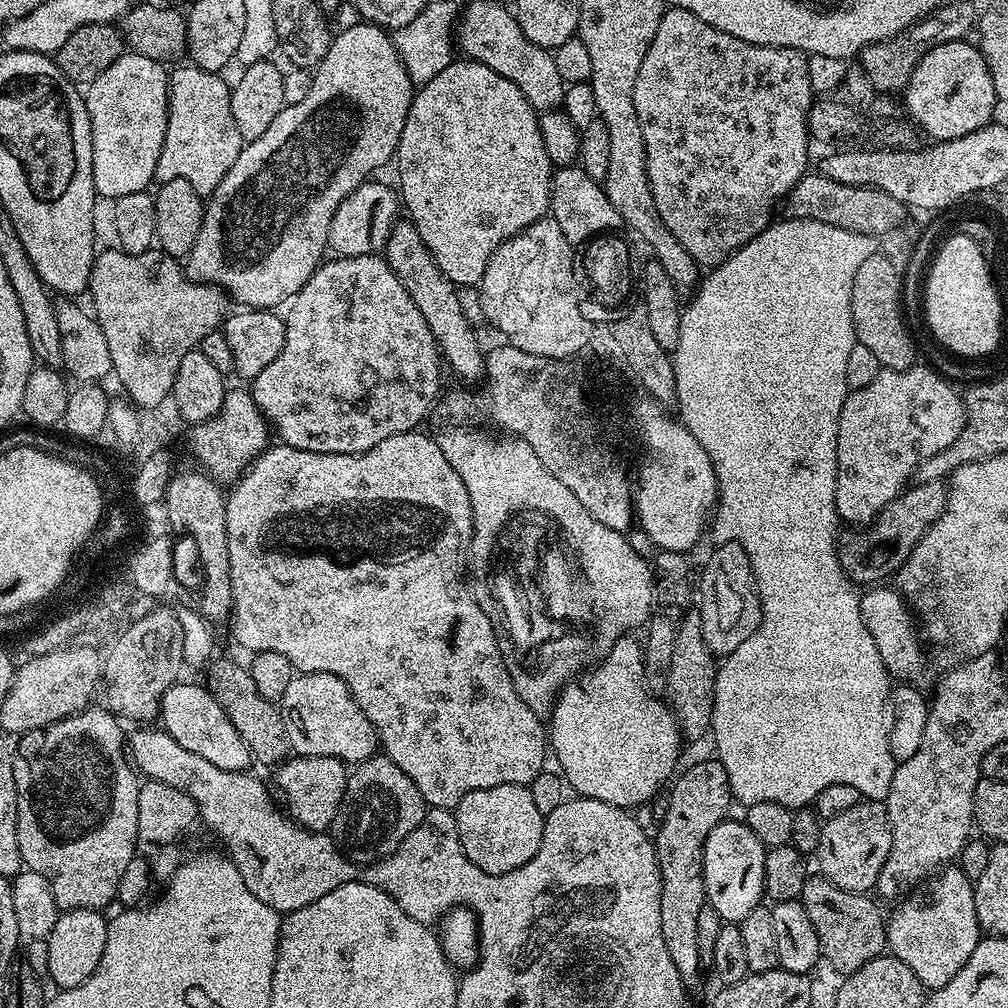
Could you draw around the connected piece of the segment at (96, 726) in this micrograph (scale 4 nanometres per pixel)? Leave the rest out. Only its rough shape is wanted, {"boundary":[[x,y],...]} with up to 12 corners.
{"boundary":[[89,706],[19,737],[23,867],[107,909],[138,852],[126,732]]}

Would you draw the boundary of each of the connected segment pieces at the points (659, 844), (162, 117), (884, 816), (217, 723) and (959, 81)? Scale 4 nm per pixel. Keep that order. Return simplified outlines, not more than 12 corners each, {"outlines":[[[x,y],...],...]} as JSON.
{"outlines":[[[719,759],[671,785],[654,832],[662,938],[700,980],[704,847],[734,797]],[[128,50],[87,85],[97,197],[156,180],[169,69]],[[881,801],[823,821],[825,880],[868,894],[890,854]],[[203,683],[173,684],[163,731],[213,766],[243,772],[246,742]],[[967,39],[936,44],[902,90],[933,141],[993,123],[990,70]]]}

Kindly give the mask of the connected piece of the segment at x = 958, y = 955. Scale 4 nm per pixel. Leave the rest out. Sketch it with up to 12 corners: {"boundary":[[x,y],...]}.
{"boundary":[[945,867],[928,896],[886,920],[887,951],[928,990],[982,939],[973,881]]}

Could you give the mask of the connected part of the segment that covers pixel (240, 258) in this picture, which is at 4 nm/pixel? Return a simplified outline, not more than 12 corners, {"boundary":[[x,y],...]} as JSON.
{"boundary":[[379,24],[207,197],[188,277],[291,301],[340,203],[395,157],[414,85]]}

